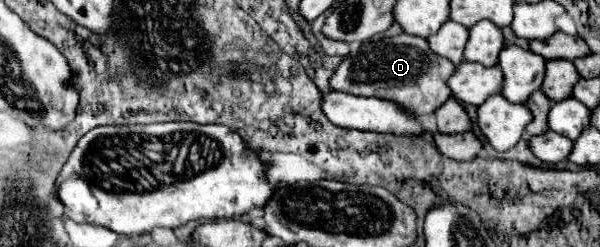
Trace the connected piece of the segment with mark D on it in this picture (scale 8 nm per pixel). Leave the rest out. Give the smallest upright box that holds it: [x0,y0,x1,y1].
[331,34,457,114]

